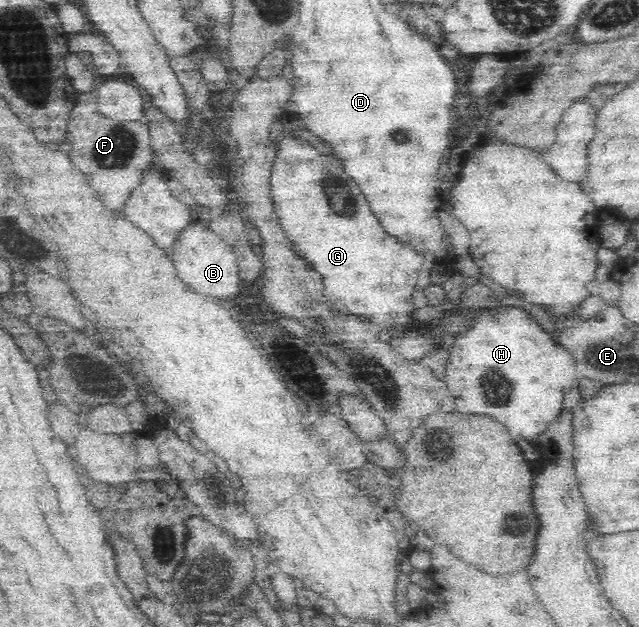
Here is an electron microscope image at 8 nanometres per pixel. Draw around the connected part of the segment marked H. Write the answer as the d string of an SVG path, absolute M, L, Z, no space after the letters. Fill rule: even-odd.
M514 306L504 308L500 316L484 312L472 330L454 337L444 380L456 411L464 414L472 414L474 410L476 413L488 412L506 424L514 440L534 443L537 436L560 414L564 394L576 380L576 362L564 348L556 346L554 340L530 316ZM480 388L484 388L485 392L480 392ZM504 388L509 393L512 391L508 404L508 393L504 396L500 392Z

